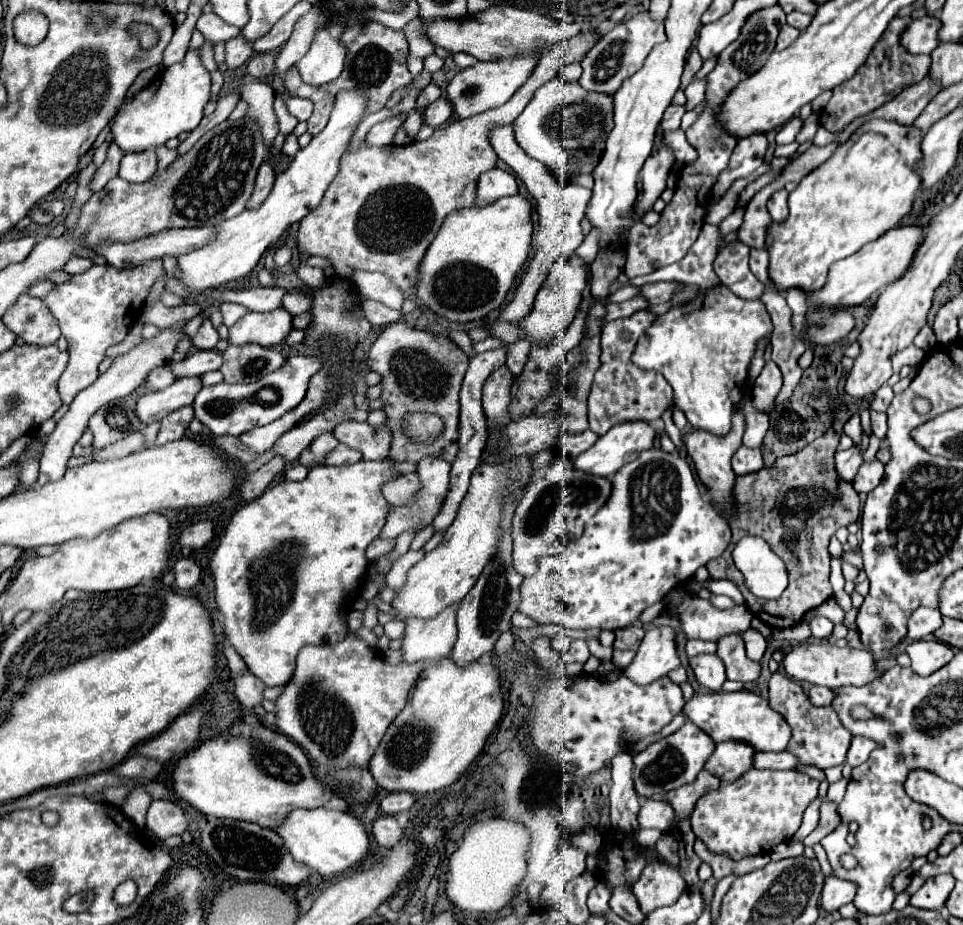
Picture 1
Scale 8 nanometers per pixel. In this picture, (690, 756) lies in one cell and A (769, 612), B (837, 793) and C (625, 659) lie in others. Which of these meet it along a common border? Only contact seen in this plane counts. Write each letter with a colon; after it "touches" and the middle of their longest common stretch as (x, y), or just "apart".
A: apart
B: apart
C: apart

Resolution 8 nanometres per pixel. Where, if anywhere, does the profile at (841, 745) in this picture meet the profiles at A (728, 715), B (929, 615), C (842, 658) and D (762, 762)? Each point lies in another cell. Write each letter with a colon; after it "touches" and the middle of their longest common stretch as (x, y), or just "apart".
A: touches (784, 720)
B: apart
C: touches (792, 677)
D: touches (796, 756)

